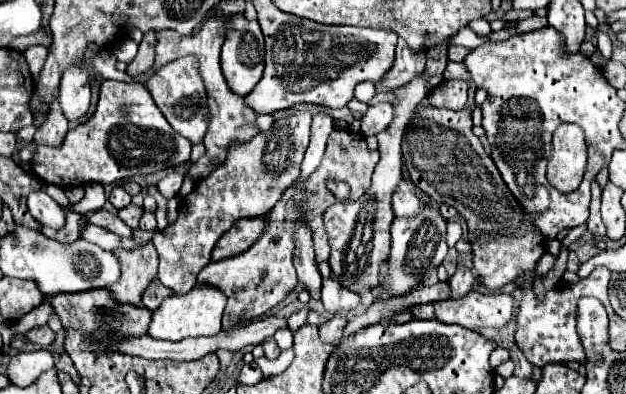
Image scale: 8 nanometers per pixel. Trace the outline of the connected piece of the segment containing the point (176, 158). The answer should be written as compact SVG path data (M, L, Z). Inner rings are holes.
M103 80L95 114L87 122L69 130L61 146L43 146L35 140L25 146L35 148L31 170L43 182L61 188L83 186L87 182L111 184L135 174L151 174L187 162L191 154L191 144L187 144L187 140L167 124L145 84L127 84L117 80ZM123 104L131 104L131 116L119 116L119 108Z

